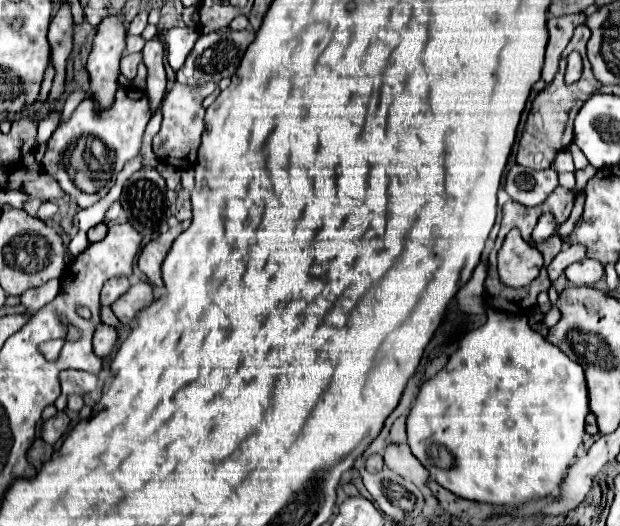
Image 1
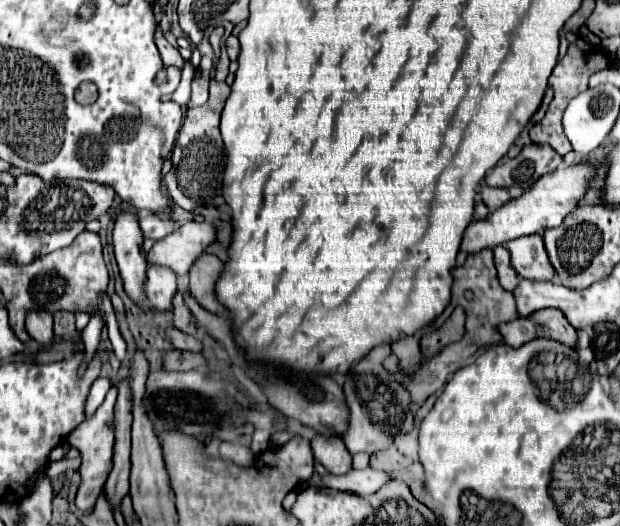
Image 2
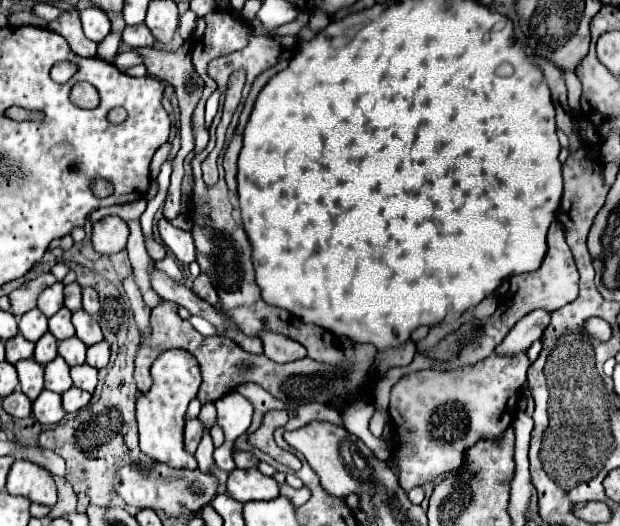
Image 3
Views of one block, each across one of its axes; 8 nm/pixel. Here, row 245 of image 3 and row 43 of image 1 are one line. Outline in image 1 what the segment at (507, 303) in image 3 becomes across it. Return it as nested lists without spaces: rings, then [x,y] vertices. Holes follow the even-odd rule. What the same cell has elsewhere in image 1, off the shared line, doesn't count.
[[[582,12],[580,14],[568,14],[568,16],[560,16],[560,18],[550,18],[548,20],[550,38],[548,38],[548,46],[546,46],[542,76],[534,84],[536,92],[540,92],[542,88],[546,88],[552,82],[552,78],[554,78],[556,70],[558,70],[558,60],[560,60],[562,50],[570,42],[570,38],[574,34],[574,28],[580,26],[580,24],[584,24],[584,22],[586,22],[586,16]]]

